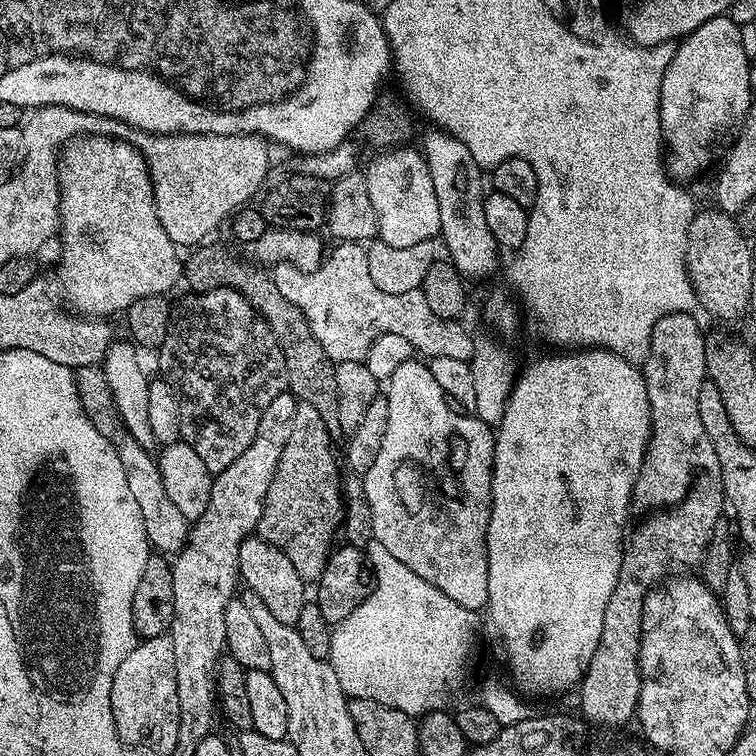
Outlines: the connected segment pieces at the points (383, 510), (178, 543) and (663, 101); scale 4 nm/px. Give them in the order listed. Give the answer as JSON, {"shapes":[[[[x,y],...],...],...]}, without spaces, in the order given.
{"shapes":[[[[413,358],[402,362],[390,375],[386,381],[386,395],[390,402],[390,419],[386,425],[386,438],[382,441],[382,450],[378,453],[378,459],[374,461],[374,466],[370,466],[368,473],[362,477],[364,493],[370,502],[370,518],[372,519],[372,538],[382,542],[402,566],[409,570],[414,570],[418,578],[426,578],[430,586],[442,590],[446,598],[458,602],[466,610],[476,614],[487,609],[488,595],[490,594],[490,574],[488,573],[488,527],[490,526],[490,510],[492,509],[492,467],[494,466],[494,446],[496,438],[493,425],[479,420],[474,414],[463,416],[460,412],[455,412],[453,405],[445,396],[442,386],[438,386],[438,381],[434,379],[434,374],[430,374],[427,363],[423,359]]],[[[124,434],[115,441],[116,453],[122,462],[122,471],[126,473],[134,499],[138,501],[138,511],[142,514],[142,526],[148,535],[148,543],[157,553],[175,554],[183,550],[188,542],[190,522],[174,506],[174,501],[166,494],[166,486],[162,482],[157,457],[142,446],[130,435]]],[[[728,14],[710,18],[710,22],[702,22],[698,30],[677,43],[670,66],[666,66],[660,87],[660,129],[664,135],[668,175],[677,182],[689,182],[695,176],[702,175],[715,162],[720,148],[721,152],[727,149],[739,136],[746,114],[754,106],[754,86],[750,82],[753,65],[750,55],[743,49],[740,27]]]]}

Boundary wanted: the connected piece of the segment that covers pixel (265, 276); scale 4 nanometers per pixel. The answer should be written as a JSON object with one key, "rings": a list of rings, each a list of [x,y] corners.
{"rings":[[[205,243],[197,247],[192,257],[185,259],[182,264],[182,276],[193,293],[205,292],[211,288],[232,288],[246,297],[252,307],[257,308],[278,338],[278,346],[282,346],[282,354],[286,358],[288,371],[288,388],[301,404],[314,406],[318,414],[332,430],[338,422],[338,386],[334,379],[336,364],[318,346],[318,338],[314,338],[314,330],[310,330],[310,322],[306,322],[306,314],[294,306],[294,302],[282,298],[278,286],[274,286],[274,278],[267,267],[261,266],[251,259],[243,260],[235,256],[228,248],[220,244]]]}

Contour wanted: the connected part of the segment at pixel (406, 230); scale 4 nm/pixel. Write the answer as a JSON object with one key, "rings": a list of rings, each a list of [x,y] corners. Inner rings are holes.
{"rings":[[[406,146],[381,151],[366,168],[364,177],[370,189],[370,202],[378,218],[379,239],[390,246],[418,246],[418,242],[436,240],[440,235],[438,197],[434,195],[434,178],[419,147]]]}

